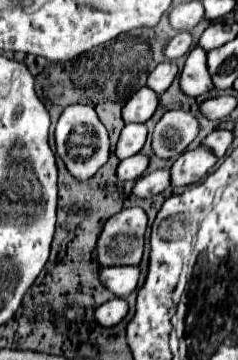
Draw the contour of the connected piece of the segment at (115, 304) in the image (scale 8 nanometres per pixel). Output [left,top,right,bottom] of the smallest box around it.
[94,298,128,328]

